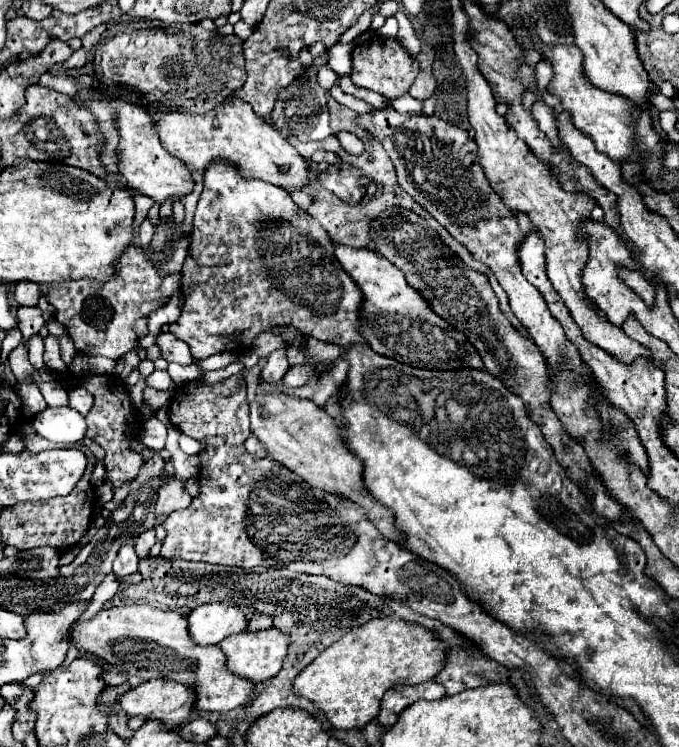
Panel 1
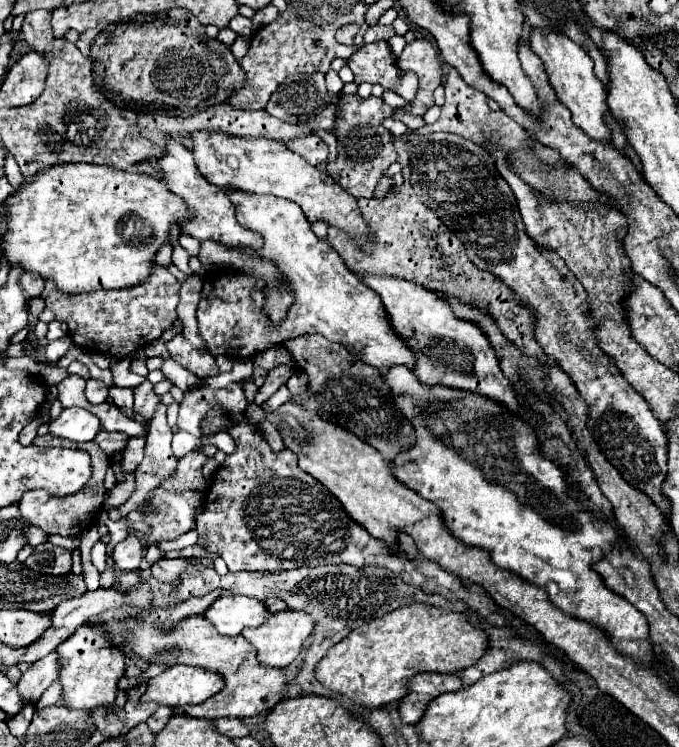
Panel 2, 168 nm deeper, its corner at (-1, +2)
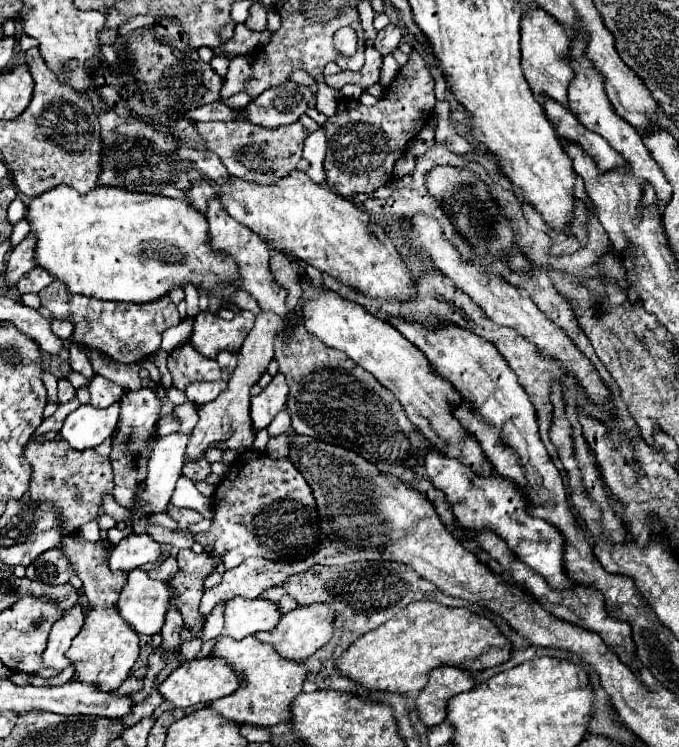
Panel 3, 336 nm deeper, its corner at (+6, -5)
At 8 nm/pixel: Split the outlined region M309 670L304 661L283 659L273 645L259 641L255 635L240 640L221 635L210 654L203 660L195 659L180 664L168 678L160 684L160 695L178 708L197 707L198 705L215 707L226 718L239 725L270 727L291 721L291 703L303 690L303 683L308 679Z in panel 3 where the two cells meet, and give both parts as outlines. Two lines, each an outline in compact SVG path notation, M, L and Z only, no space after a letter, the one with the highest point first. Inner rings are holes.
M221 635L210 657L225 659L236 671L242 674L242 684L229 696L208 703L226 718L239 725L270 727L291 721L291 703L303 690L309 670L304 661L283 659L273 645L259 641L255 635L240 640Z
M208 657L203 660L195 659L180 664L168 678L160 684L160 695L178 708L206 706L217 699L229 696L242 684L242 674L236 671L225 659Z

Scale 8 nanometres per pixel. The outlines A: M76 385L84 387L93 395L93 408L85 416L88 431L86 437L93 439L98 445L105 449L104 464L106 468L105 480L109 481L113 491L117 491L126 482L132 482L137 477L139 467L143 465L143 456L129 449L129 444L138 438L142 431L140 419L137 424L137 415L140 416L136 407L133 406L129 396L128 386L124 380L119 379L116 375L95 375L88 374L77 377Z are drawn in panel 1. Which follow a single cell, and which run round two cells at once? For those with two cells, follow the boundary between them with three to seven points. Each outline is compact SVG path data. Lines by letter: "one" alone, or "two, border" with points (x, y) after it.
A: one

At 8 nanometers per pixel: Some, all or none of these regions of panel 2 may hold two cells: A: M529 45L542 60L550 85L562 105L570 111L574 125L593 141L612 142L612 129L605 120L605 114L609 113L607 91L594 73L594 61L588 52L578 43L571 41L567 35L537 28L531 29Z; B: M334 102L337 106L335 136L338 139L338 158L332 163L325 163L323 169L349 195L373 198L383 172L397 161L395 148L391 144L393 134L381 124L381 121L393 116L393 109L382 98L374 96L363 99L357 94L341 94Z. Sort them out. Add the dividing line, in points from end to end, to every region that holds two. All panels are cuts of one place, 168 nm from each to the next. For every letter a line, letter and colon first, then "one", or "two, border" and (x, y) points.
A: one
B: one

